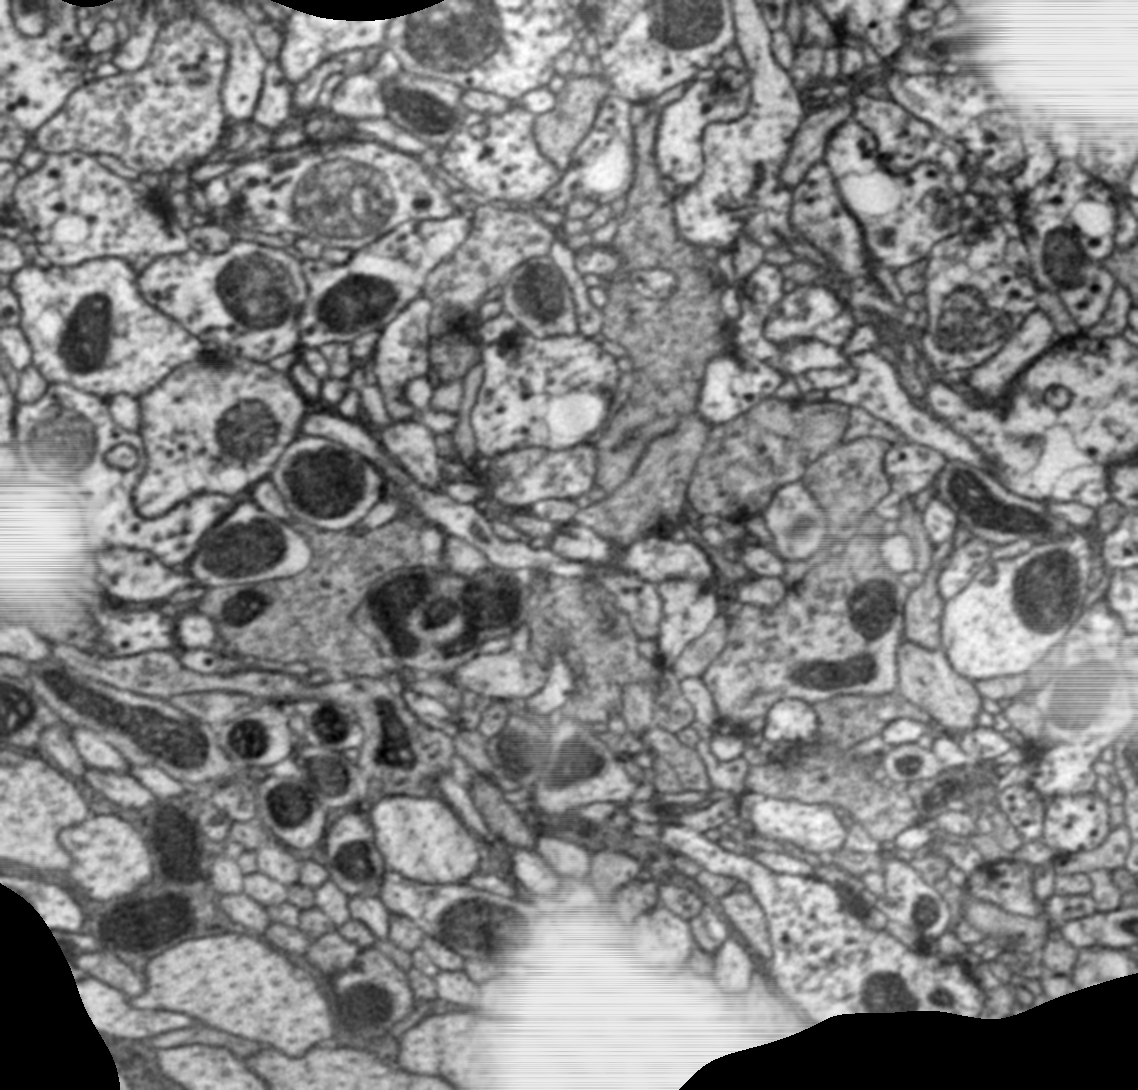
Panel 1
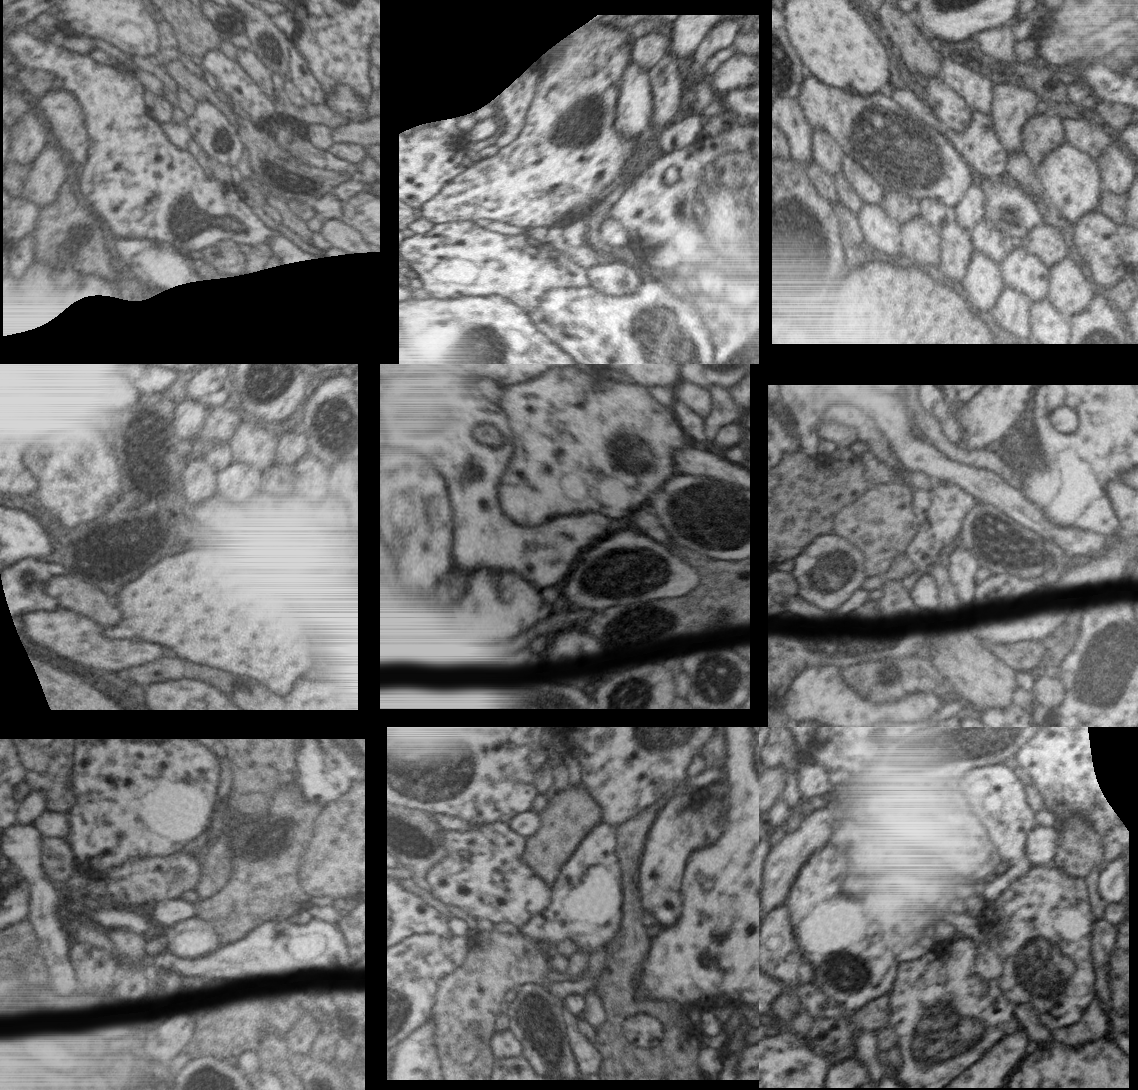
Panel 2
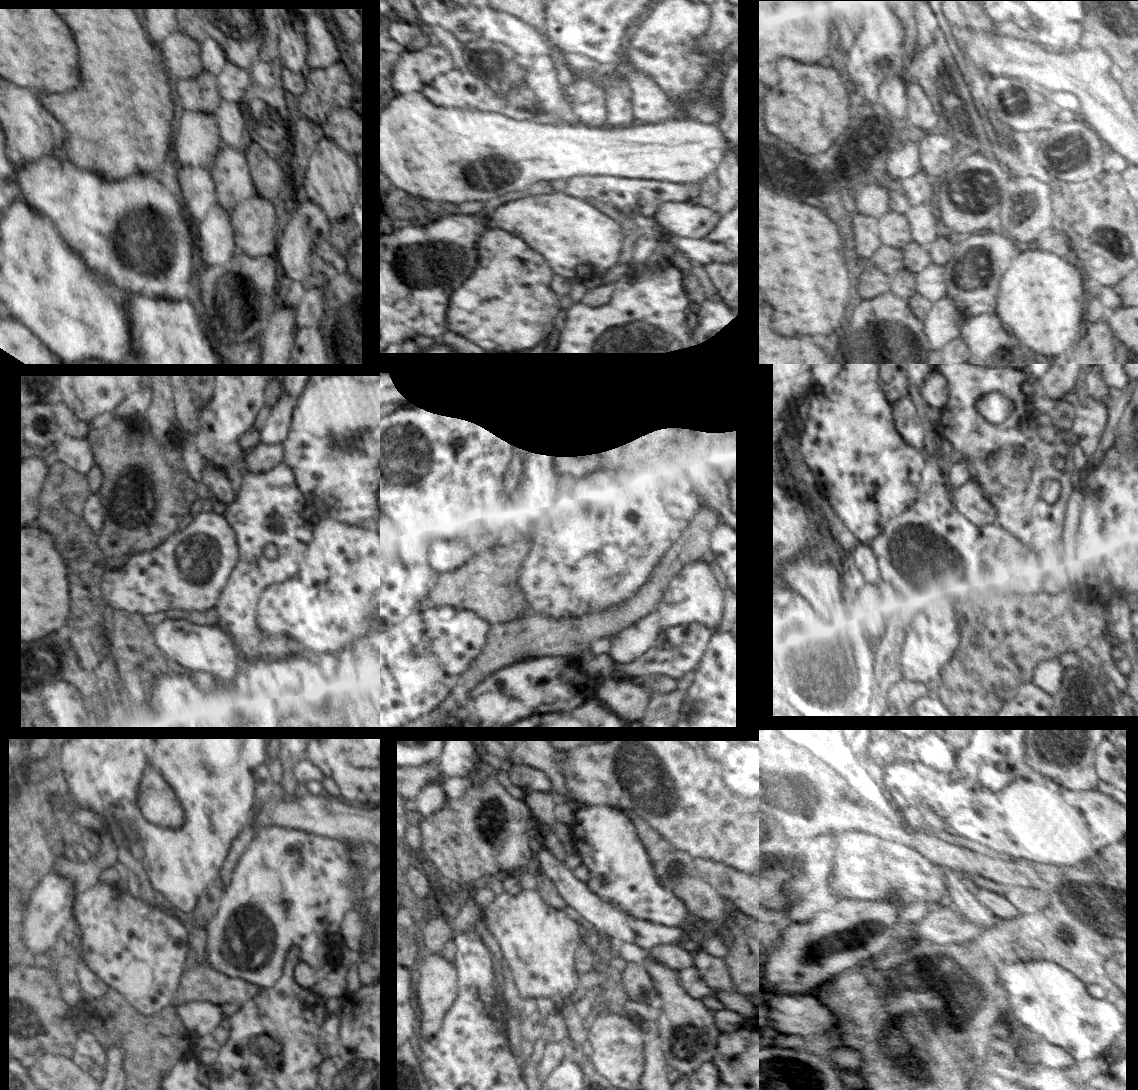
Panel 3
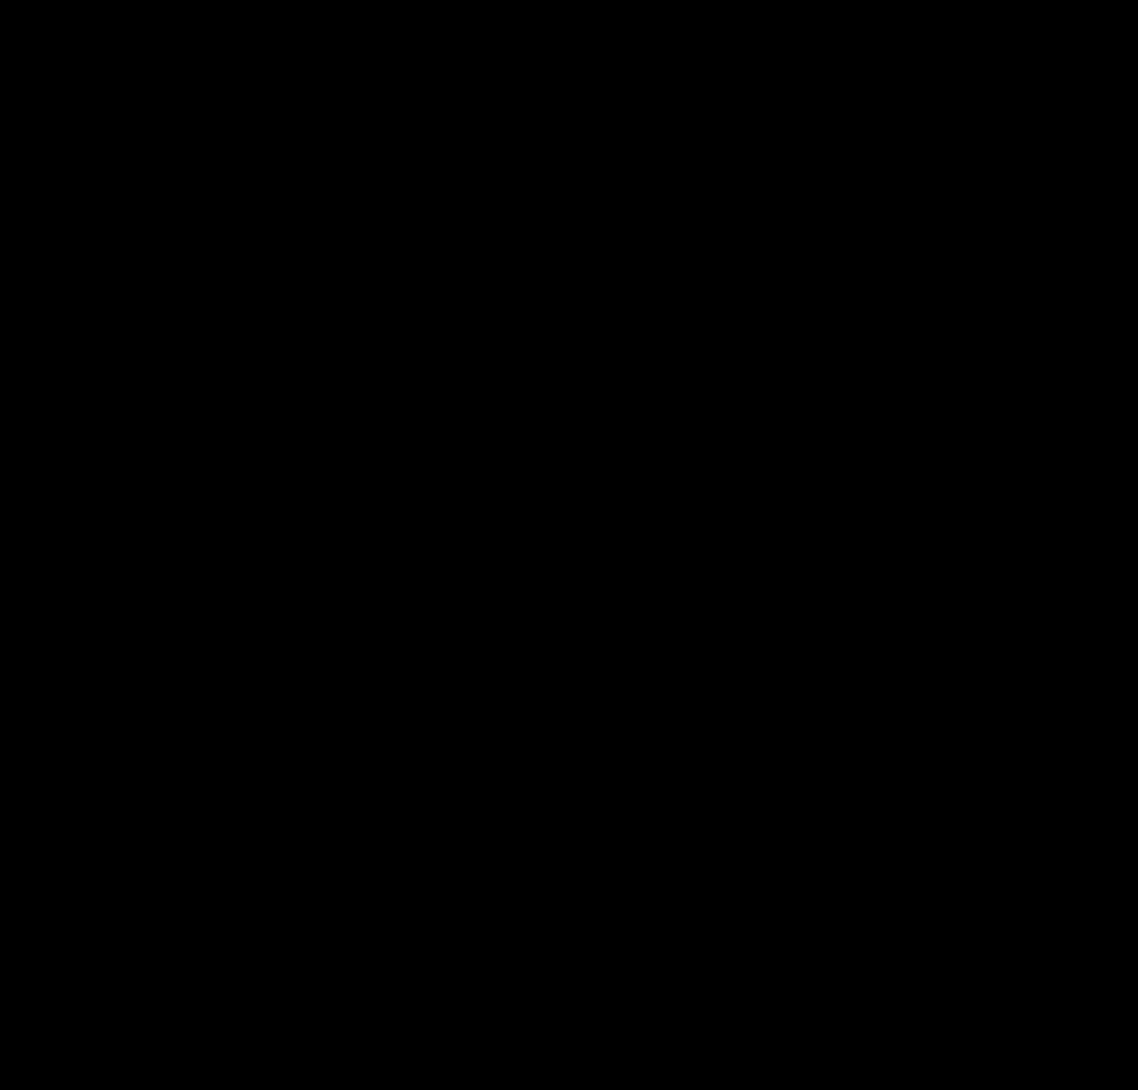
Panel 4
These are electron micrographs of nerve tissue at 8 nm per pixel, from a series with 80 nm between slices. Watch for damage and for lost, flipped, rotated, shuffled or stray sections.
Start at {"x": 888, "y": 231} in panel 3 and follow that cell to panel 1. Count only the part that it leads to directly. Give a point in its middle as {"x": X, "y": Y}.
{"x": 264, "y": 889}

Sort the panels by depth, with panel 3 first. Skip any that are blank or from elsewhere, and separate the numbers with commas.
3, 2, 1

